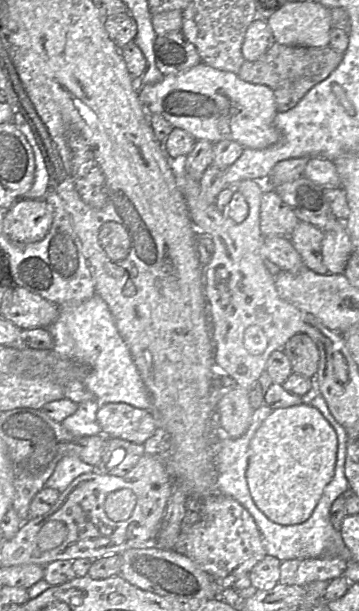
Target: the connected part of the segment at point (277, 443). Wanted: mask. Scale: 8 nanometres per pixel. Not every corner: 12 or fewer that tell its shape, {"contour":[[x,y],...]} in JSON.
{"contour":[[307,402],[273,409],[249,445],[257,508],[306,521],[336,433]]}

